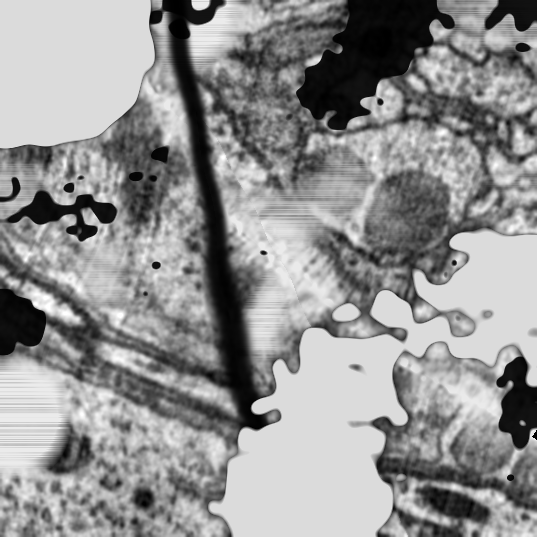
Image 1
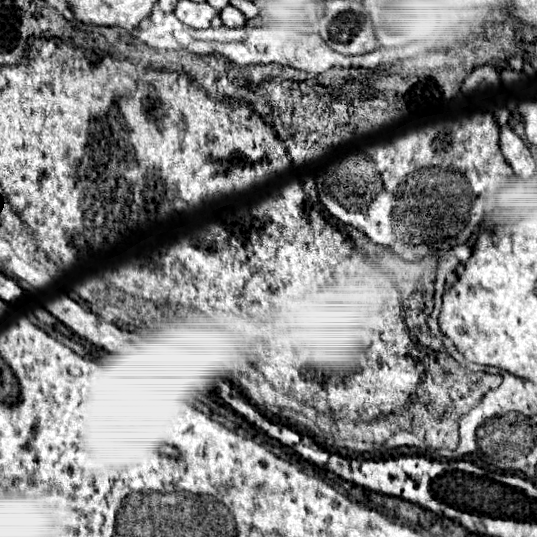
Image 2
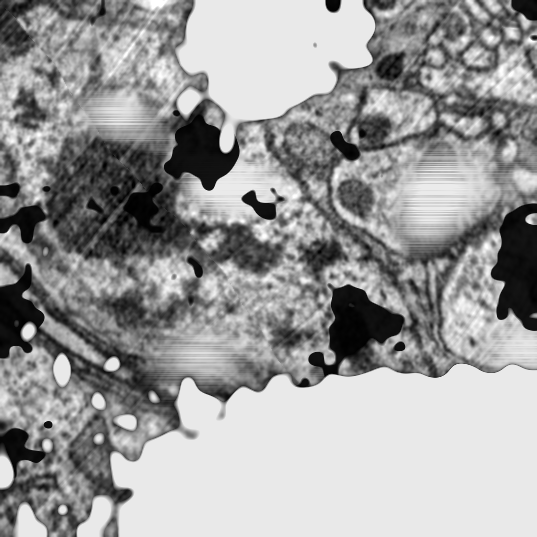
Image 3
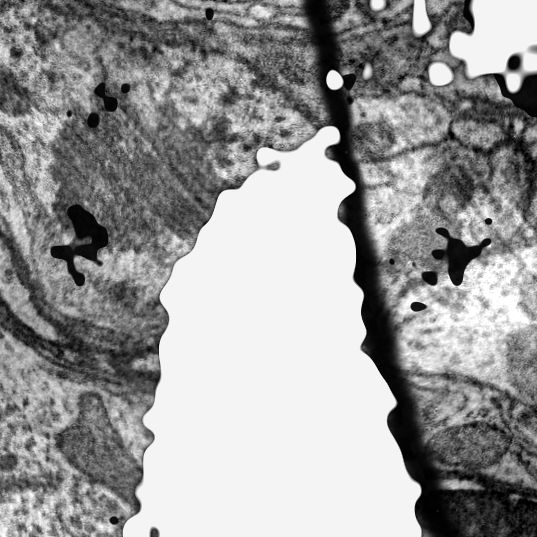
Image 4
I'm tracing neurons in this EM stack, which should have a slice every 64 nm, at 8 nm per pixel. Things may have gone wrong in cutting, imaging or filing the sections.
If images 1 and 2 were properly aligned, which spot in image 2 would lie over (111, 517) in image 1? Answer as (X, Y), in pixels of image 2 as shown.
(64, 472)

